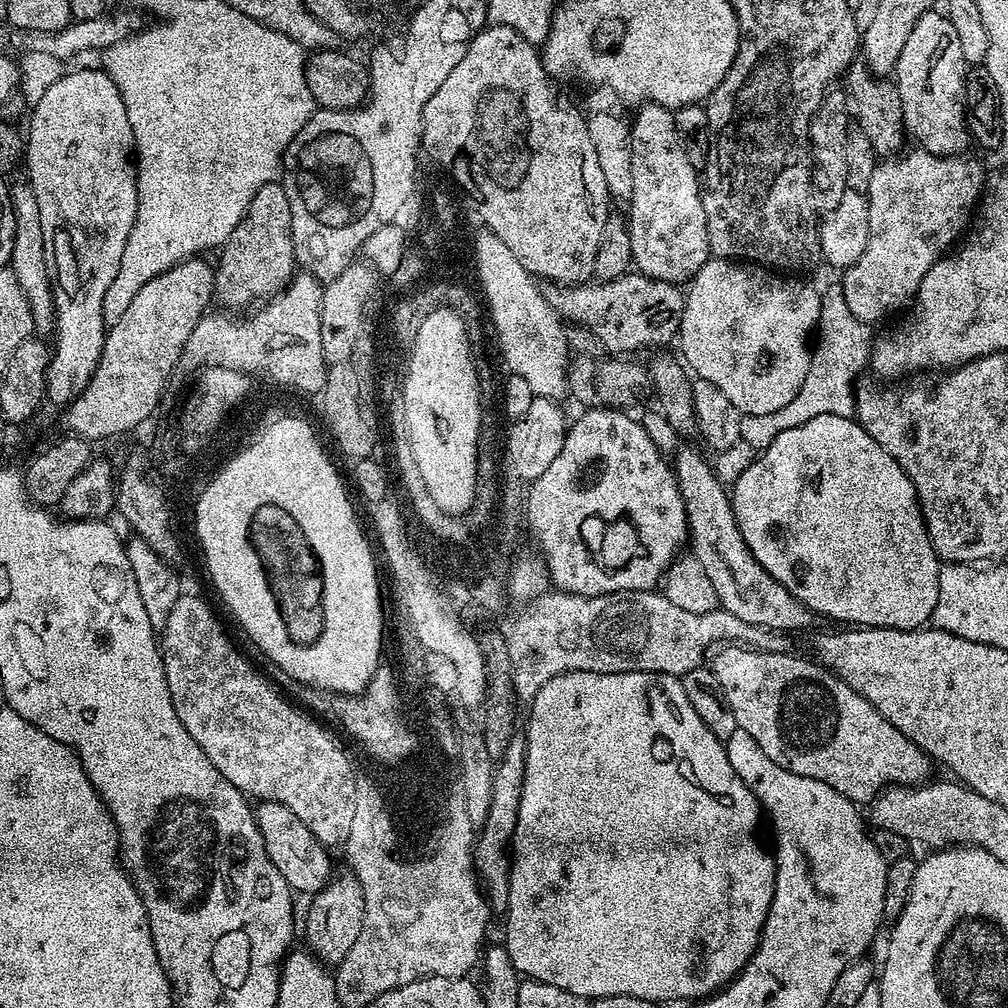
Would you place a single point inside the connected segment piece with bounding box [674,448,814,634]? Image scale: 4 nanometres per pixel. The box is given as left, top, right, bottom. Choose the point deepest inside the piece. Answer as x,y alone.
742,586

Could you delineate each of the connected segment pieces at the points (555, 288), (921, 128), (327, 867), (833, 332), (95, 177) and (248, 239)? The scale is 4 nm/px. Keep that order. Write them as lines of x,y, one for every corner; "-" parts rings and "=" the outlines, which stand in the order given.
629,270
624,273
623,276
614,278
613,280
606,280
603,282
585,282
583,284
557,284
555,282
548,282
543,285
542,291
546,302
550,302
550,306
563,318
565,321
571,322
573,325
580,325
584,328
589,328
590,331
593,331
598,338
602,338
603,345
608,347
609,353
612,354
636,354
632,352
640,352
643,348
658,348
654,350
660,350
663,344
668,344
677,339
679,330
680,330
680,319
684,313
684,297
685,293
681,291
679,287
665,280
652,280
650,277
641,274
636,270
=
933,10
922,14
910,30
910,38
906,38
906,46
902,46
902,54
898,54
898,62
894,73
894,83
902,98
902,114
904,126
909,137
917,140
919,147
925,152
933,152
939,156
955,156
963,153
970,144
968,130
968,109
964,106
964,79
969,65
962,58
962,46
958,33
949,22
943,11
=
266,800
255,805
256,825
262,834
262,842
266,846
266,854
274,866
278,866
278,874
286,878
289,888
293,893
308,892
315,894
321,892
328,881
334,875
332,860
328,857
329,849
310,834
310,830
298,818
298,814
293,814
291,810
286,810
278,802
=
841,285
823,289
810,369
806,372
806,379
799,387
798,394
773,413
742,414
739,422
740,439
750,444
756,452
761,452
770,446
782,430
802,426
802,423
820,414
832,413
838,414
839,417
853,417
856,410
855,384
871,357
874,332
869,328
869,323
858,319
846,304
=
80,68
77,72
68,72
60,76
52,85
41,91
38,102
31,105
32,117
28,120
26,129
26,147
23,153
23,167
28,167
27,183
34,190
34,198
38,198
38,214
42,214
42,234
50,249
50,271
52,274
52,297
56,307
56,323
54,325
54,337
56,336
56,348
51,349
47,368
47,391
46,400
49,404
67,406
82,389
87,386
92,377
92,371
98,366
106,325
102,314
102,302
106,302
106,290
110,290
110,282
114,282
118,274
118,266
122,264
122,250
126,250
126,238
130,238
130,230
136,221
138,214
138,182
136,181
136,166
134,153
134,130
130,130
130,117
126,114
126,102
122,102
118,86
109,78
108,73
96,68
=
283,183
267,184
258,190
258,194
254,194
242,222
238,222
234,234
230,234
219,253
220,268
218,264
215,269
215,295
225,304
221,304
225,309
236,310
232,308
267,301
273,294
287,288
298,268
292,245
291,221
290,198
286,198

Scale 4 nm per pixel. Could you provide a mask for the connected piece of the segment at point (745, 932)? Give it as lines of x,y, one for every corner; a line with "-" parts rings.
567,672
561,676
550,678
542,690
530,702
532,708
528,712
528,729
522,732
526,742
526,778
522,782
522,802
518,806
518,822
514,826
514,834
510,845
510,867
508,870
508,921
504,924
504,939
502,944
508,949
510,962
521,977
530,980
540,980
543,984
553,984
562,990
570,990
570,994
578,994
585,998
597,996
617,996
626,994
634,998
651,1000
689,1000
695,1002
705,996
711,996
720,991
725,984
743,970
748,959
764,933
764,923
770,910
770,902
776,889
776,861
771,851
764,852
760,840
756,837
756,827
762,820
762,809
756,796
748,789
746,782
734,774
734,766
730,766
730,758
724,749
724,741
718,739
710,730
706,730
706,722
698,718
694,706
690,706
690,698
686,698
683,679
655,672
619,672
618,674
602,674
601,672

